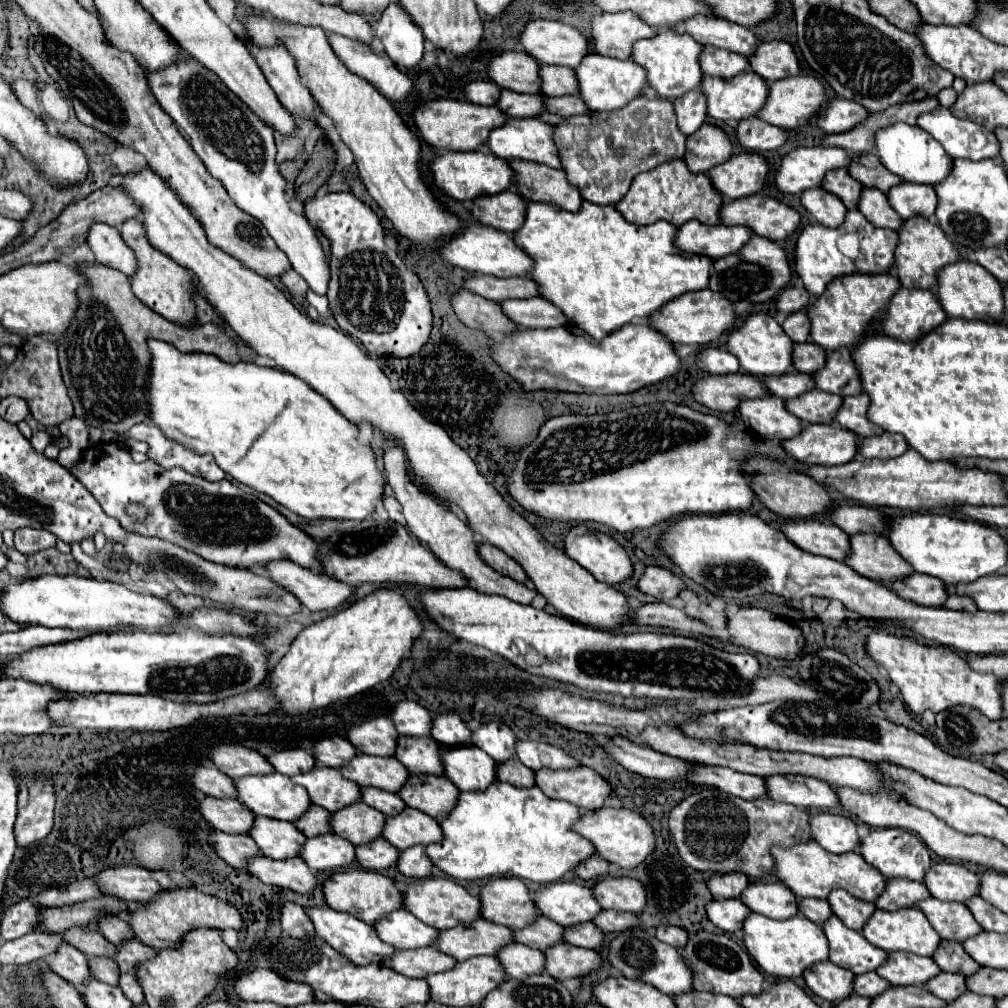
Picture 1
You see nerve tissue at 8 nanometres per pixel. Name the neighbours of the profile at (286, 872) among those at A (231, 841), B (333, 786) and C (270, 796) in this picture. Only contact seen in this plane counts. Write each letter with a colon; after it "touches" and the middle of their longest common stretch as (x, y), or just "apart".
A: touches (251, 859)
B: apart
C: apart

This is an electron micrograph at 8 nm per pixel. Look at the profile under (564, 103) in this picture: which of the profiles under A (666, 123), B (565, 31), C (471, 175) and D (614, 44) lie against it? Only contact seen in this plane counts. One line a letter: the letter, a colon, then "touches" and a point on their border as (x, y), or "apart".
A: touches (576, 115)
B: apart
C: apart
D: apart

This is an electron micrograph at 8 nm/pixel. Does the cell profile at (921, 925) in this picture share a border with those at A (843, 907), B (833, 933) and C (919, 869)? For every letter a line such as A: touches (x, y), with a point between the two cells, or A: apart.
A: touches (867, 921)
B: touches (872, 943)
C: apart

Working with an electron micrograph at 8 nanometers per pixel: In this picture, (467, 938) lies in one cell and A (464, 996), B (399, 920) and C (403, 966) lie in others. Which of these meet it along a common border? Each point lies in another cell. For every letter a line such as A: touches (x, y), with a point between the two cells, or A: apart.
A: touches (475, 956)
B: touches (437, 938)
C: touches (446, 953)

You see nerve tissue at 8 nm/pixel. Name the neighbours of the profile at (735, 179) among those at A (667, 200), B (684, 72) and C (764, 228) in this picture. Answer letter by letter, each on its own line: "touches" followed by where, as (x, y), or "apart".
A: touches (714, 185)
B: apart
C: touches (741, 197)

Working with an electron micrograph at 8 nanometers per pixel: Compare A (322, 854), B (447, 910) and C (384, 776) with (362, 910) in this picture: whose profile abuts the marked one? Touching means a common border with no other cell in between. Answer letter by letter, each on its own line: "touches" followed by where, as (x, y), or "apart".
A: touches (339, 870)
B: touches (403, 901)
C: apart

